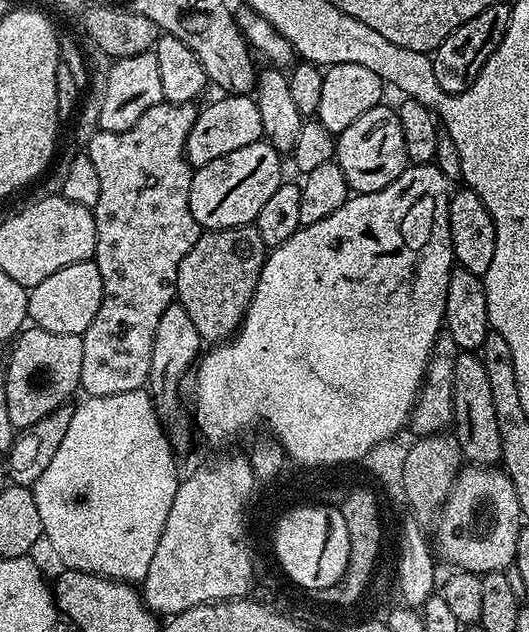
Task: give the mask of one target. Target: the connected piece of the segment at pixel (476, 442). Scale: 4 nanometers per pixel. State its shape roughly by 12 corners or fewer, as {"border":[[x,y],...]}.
{"border":[[475,352],[453,370],[453,435],[464,461],[502,461],[489,374]]}

